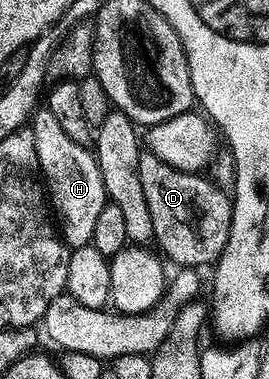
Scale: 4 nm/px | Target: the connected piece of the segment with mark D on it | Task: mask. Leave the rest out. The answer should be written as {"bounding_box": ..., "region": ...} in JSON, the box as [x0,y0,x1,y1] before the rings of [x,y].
{"bounding_box":[140,152,231,268],"region":[[[144,152],[140,156],[140,185],[144,187],[144,200],[148,200],[148,212],[152,212],[154,242],[157,249],[167,259],[170,257],[178,268],[209,267],[217,263],[228,244],[231,195],[227,191],[226,195],[220,187],[202,177],[206,176],[172,168],[155,154]]]}

